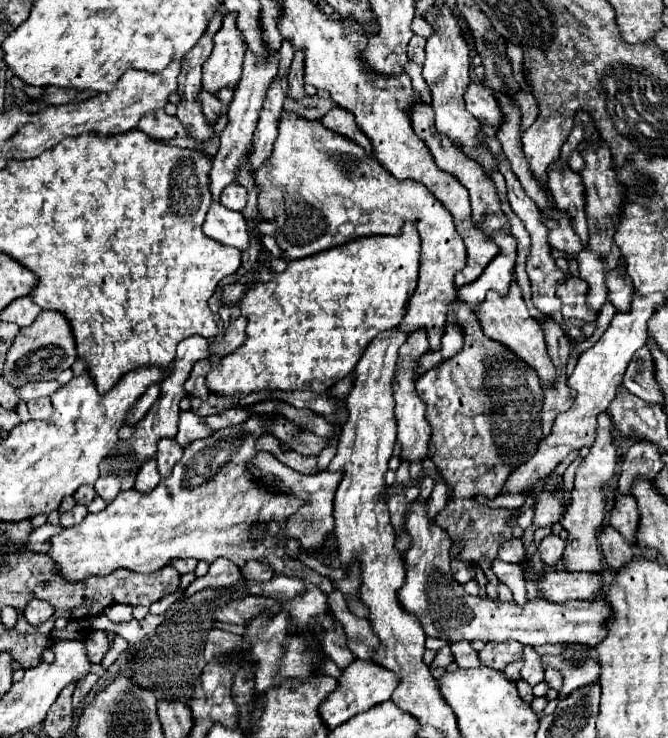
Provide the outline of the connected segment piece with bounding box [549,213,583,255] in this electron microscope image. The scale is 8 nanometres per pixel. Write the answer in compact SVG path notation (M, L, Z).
M561 213L561 219L559 219L559 227L549 231L549 245L553 249L559 249L559 251L567 251L567 253L573 253L577 255L579 249L583 249L583 243L579 241L579 235L575 233L575 229L571 229L571 219L567 213Z

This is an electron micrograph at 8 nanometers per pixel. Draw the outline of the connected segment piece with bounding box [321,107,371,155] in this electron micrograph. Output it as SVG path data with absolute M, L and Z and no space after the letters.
M333 107L333 109L321 119L321 123L323 123L327 129L331 129L331 131L349 137L351 141L355 139L355 143L363 145L363 149L367 149L367 153L371 155L371 143L369 143L369 139L365 137L365 133L357 127L355 117L353 117L351 111L347 111L347 109L343 109L343 107Z

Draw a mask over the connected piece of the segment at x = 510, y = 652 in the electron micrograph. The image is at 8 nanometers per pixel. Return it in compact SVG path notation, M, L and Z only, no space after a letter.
M517 641L511 643L495 643L495 645L485 645L479 651L479 661L491 669L503 671L505 665L517 657L521 657L521 649L523 645L519 645Z

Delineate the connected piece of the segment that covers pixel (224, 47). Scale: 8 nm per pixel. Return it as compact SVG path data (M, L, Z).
M235 13L223 17L223 27L215 33L215 47L203 63L203 89L217 95L221 89L235 89L241 77L241 65L247 45L235 25Z

